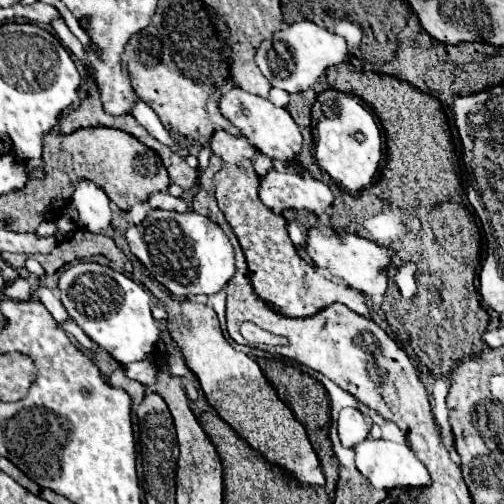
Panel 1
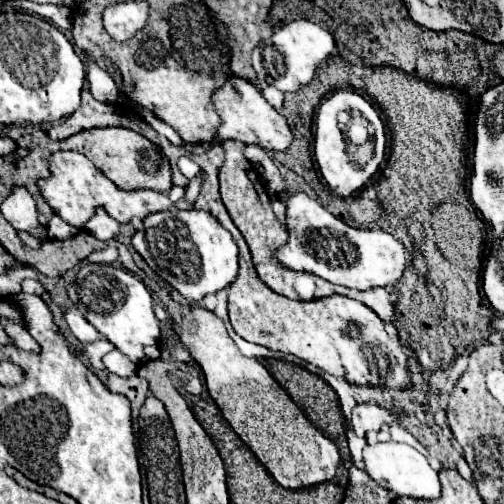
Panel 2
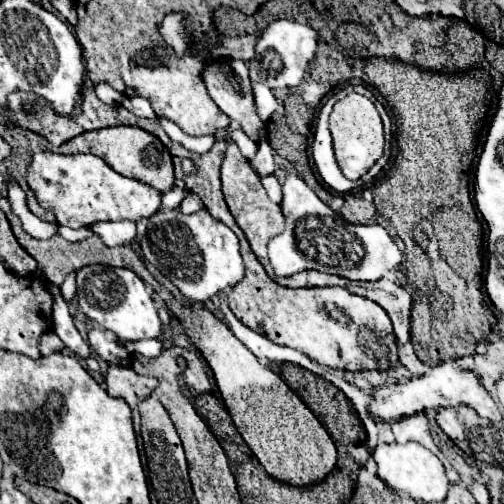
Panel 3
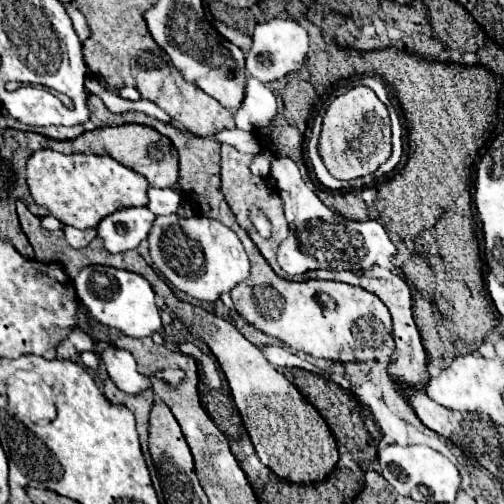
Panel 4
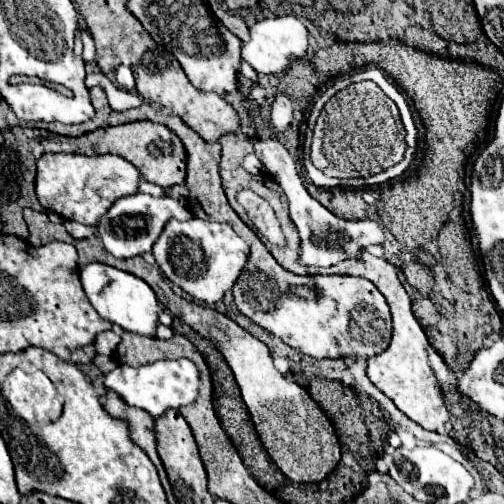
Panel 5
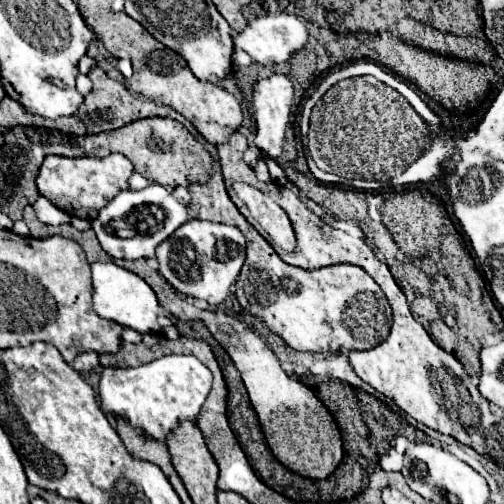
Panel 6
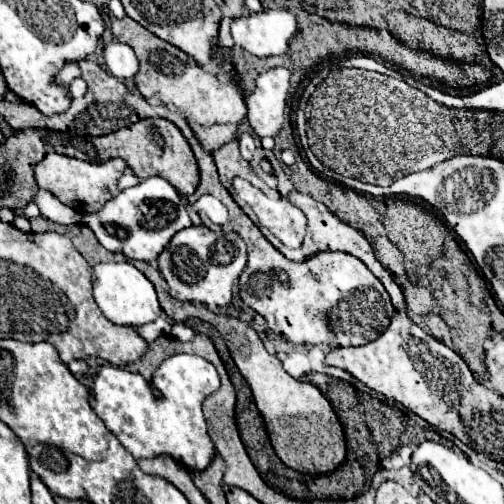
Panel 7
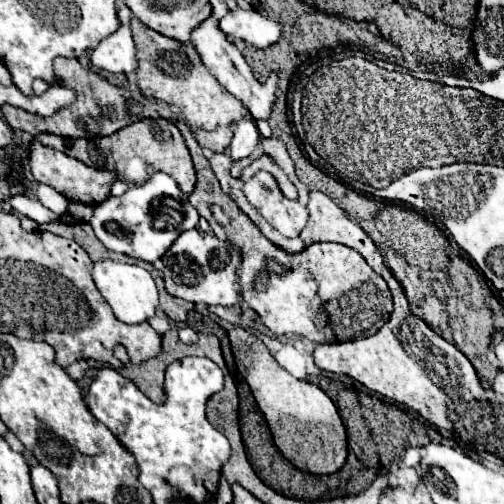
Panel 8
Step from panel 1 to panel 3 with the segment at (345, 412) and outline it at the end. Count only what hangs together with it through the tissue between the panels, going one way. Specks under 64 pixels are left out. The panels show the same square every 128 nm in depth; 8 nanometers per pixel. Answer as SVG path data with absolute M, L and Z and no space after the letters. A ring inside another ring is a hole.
M448 362L434 366L428 374L424 374L424 376L420 376L416 380L406 380L406 382L398 382L398 384L376 388L372 392L372 404L366 410L368 410L368 416L372 416L374 420L380 420L380 422L396 422L400 418L418 414L418 412L422 412L426 408L438 410L438 408L458 406L458 404L472 406L478 412L478 416L488 418L492 422L502 420L500 410L496 408L494 400L488 396L486 388L476 378L476 374L474 372L466 372L466 370L458 370L458 368L450 366Z

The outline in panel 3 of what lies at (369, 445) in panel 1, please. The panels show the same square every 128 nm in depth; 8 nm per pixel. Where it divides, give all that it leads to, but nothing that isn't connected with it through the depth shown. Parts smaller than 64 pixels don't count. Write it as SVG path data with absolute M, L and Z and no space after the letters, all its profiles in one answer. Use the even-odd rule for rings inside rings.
M408 442L408 444L378 444L372 452L372 458L378 464L378 472L376 476L388 486L392 488L396 494L406 494L410 498L414 498L416 502L442 502L448 494L448 478L444 474L444 466L438 460L438 456L434 456L430 450L426 450L424 446L416 444L416 442Z

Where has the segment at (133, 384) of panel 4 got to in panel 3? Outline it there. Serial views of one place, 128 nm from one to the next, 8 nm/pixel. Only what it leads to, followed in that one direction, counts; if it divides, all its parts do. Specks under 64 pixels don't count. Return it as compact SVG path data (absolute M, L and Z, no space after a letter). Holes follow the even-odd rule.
M100 326L88 330L88 342L90 342L90 348L92 348L102 360L114 362L116 358L126 358L126 356L128 356L126 348L124 348L124 346L118 346L118 344L114 342L112 334L108 334L106 330L102 330Z

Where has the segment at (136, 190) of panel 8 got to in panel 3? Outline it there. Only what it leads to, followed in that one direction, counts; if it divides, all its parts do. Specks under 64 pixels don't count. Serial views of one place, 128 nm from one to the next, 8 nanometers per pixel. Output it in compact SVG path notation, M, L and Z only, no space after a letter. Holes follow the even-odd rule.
M100 222L92 224L90 230L102 238L106 246L124 246L136 238L136 224L134 222Z

